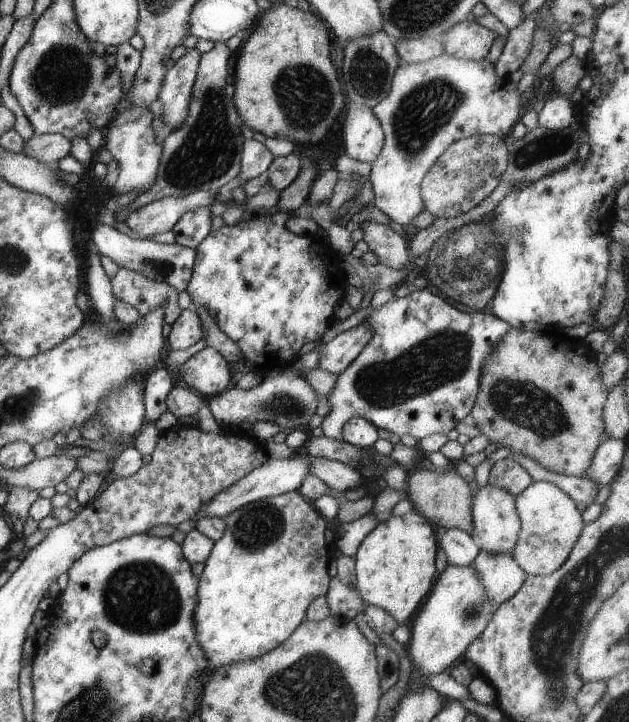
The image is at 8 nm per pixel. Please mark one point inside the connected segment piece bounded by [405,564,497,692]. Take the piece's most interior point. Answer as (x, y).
(457, 610)

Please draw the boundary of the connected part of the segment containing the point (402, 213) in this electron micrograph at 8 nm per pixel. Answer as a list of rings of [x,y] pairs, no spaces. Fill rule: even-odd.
[[[445,53],[422,63],[400,62],[392,72],[391,88],[387,96],[371,109],[384,134],[383,146],[377,158],[370,163],[368,174],[373,190],[372,204],[408,232],[411,220],[425,210],[419,194],[421,180],[431,168],[431,164],[445,152],[445,148],[456,140],[475,135],[495,135],[503,139],[518,122],[521,108],[519,104],[523,98],[516,90],[517,84],[507,78],[497,78],[493,65],[489,60],[457,60]]]

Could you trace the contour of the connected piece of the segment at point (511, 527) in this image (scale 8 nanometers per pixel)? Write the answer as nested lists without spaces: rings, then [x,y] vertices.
[[[485,484],[477,488],[472,496],[471,520],[473,520],[473,532],[471,535],[477,541],[479,550],[499,554],[499,552],[511,552],[515,540],[517,540],[520,520],[514,505],[514,498],[501,488]]]

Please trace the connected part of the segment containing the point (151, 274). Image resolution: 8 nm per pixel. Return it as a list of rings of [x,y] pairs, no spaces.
[[[102,223],[96,225],[91,232],[91,242],[97,248],[99,255],[115,262],[118,268],[127,268],[127,270],[139,272],[145,278],[155,280],[155,282],[165,282],[167,286],[171,286],[177,291],[186,290],[195,264],[196,252],[194,249],[181,246],[175,242],[165,244],[143,238],[131,238],[126,233],[121,233],[114,227]]]

